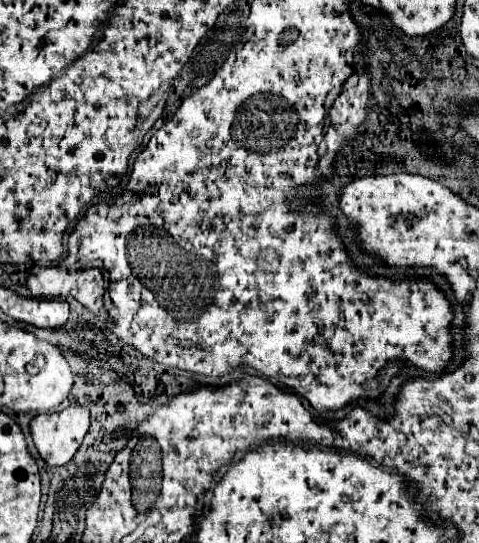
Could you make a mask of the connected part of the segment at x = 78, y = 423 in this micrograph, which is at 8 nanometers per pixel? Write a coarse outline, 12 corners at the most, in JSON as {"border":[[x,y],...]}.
{"border":[[69,406],[31,420],[49,466],[73,458],[89,432],[89,410]]}

